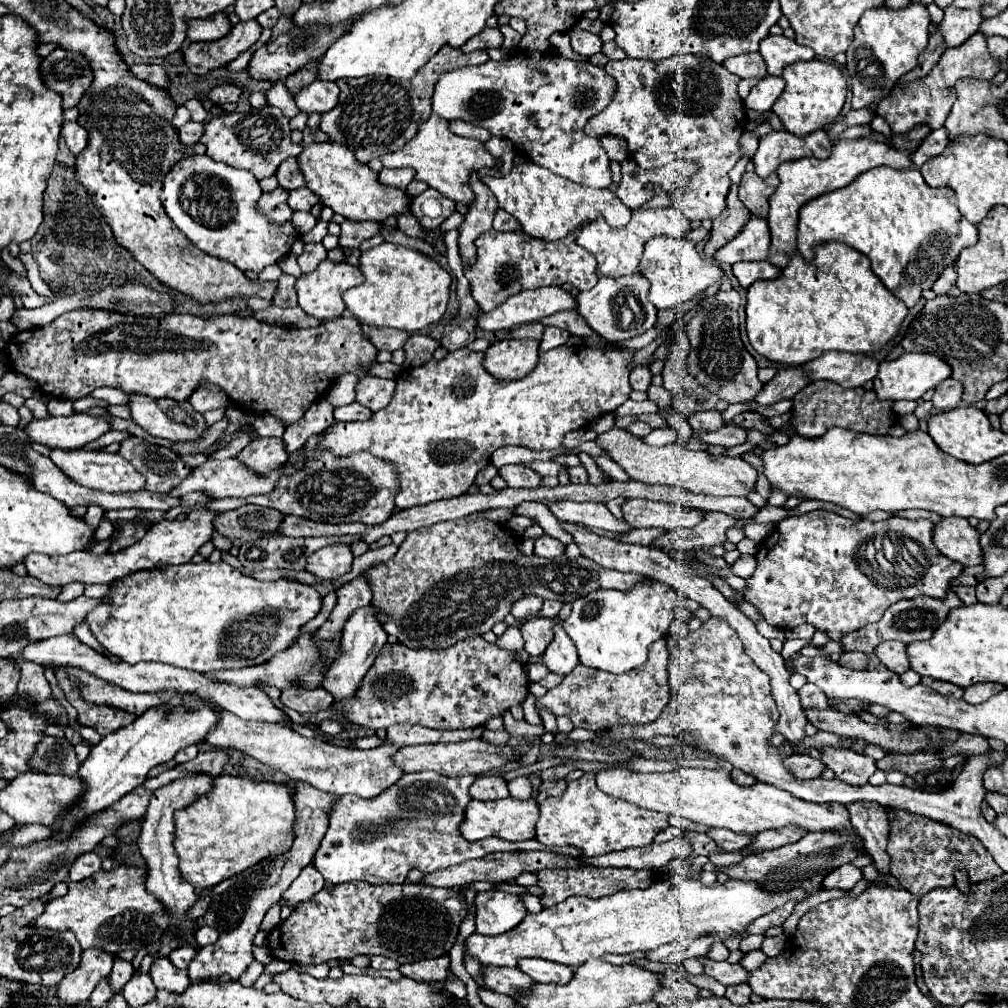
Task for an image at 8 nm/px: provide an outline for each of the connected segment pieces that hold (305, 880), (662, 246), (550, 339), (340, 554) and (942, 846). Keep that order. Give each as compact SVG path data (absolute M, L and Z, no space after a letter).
M310 863L304 873L300 873L300 877L290 885L288 893L284 893L282 897L282 903L288 903L288 905L298 905L302 901L308 901L310 897L314 897L320 889L324 889L324 877L322 873Z
M654 237L646 243L642 259L640 259L640 273L650 281L650 295L648 299L656 305L656 309L676 309L682 303L690 301L696 293L714 285L722 271L716 265L710 265L698 251L696 243L690 239L676 239L676 237Z
M544 327L544 337L540 341L540 349L548 351L548 349L554 349L554 347L560 347L568 341L568 337L570 337L570 333L564 333L564 329Z
M332 543L308 557L306 569L322 579L334 579L352 569L352 551L348 543Z
M894 809L894 819L890 823L890 832L887 844L887 853L896 865L892 865L890 873L898 879L904 889L924 895L937 887L948 888L954 885L954 871L956 865L964 865L968 869L970 881L980 883L986 879L994 879L1004 873L992 855L986 851L980 839L966 835L958 829L952 829L946 823L932 821L930 817L908 813L904 809Z

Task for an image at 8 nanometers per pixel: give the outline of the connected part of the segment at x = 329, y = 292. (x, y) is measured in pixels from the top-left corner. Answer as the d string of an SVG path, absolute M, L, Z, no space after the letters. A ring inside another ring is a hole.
M324 259L312 273L300 275L296 281L296 293L298 293L298 305L312 317L326 321L326 319L334 319L340 317L346 309L344 301L342 301L342 293L348 291L350 287L362 285L362 273L348 263L332 263L328 259Z

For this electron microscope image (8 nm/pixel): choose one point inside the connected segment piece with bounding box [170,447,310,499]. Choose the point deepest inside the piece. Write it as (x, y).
(231, 478)

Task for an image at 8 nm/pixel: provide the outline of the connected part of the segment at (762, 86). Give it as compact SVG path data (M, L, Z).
M768 75L764 81L760 81L756 87L752 87L750 95L744 99L744 105L748 109L756 109L756 111L770 111L782 91L784 91L784 79Z

